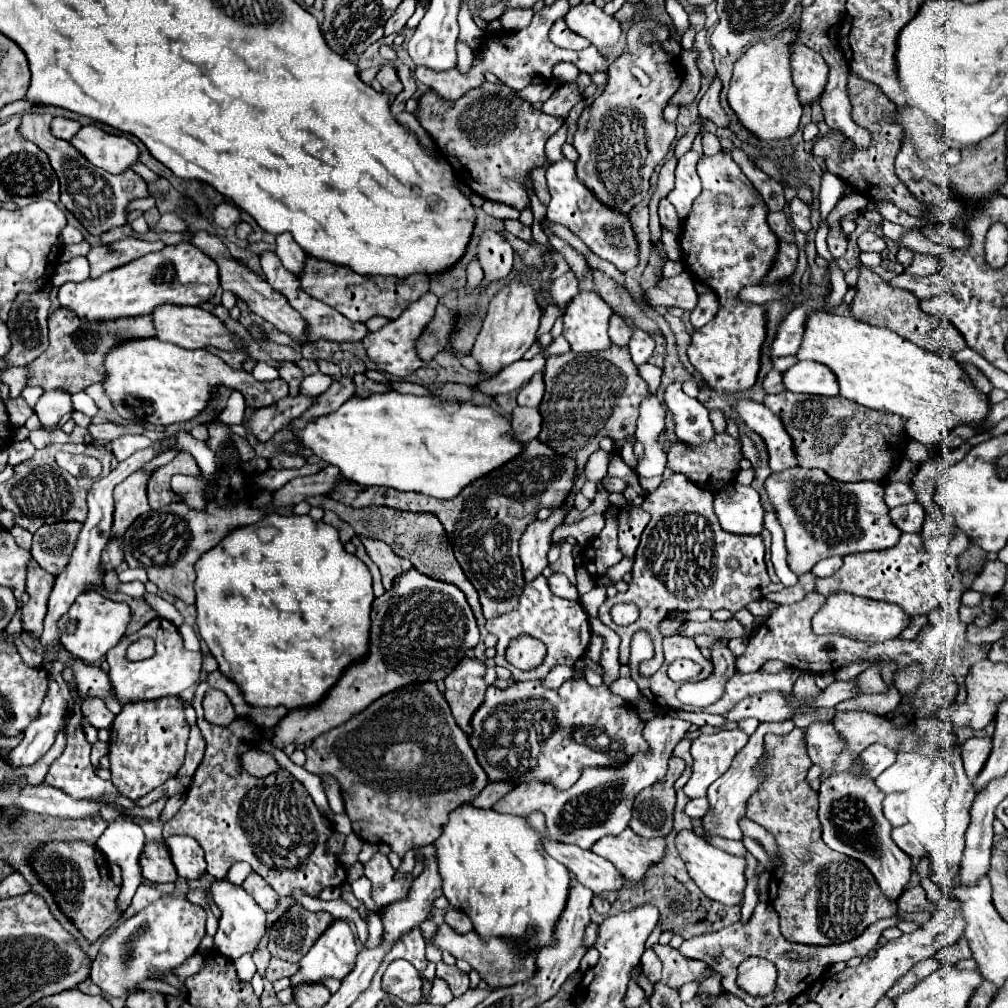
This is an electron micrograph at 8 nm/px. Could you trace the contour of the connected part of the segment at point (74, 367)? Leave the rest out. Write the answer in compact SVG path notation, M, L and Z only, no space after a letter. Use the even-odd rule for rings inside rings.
M64 307L56 309L48 317L48 329L50 329L50 347L32 365L28 365L32 373L30 385L40 385L44 387L44 391L62 389L68 393L78 393L84 391L88 385L104 381L104 355L116 343L124 343L124 339L156 337L150 315L112 319L104 323L86 323L86 319L80 319L74 311L68 311Z

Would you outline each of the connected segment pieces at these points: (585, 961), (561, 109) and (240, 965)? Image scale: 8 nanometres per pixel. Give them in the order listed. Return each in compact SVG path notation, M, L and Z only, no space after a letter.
M594 947L587 950L586 954L580 962L579 970L586 972L588 969L594 967L598 963L599 957L600 954Z
M564 83L558 87L558 91L544 103L544 111L548 115L554 115L554 117L560 117L560 119L566 119L570 109L582 99L582 95L578 93L576 85L574 83Z
M242 955L238 959L234 959L234 965L236 965L236 971L238 971L238 977L244 981L244 983L250 983L252 975L256 973L256 967L254 967L254 961L250 955Z

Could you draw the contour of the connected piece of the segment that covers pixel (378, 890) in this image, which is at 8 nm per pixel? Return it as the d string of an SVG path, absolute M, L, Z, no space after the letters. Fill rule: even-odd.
M376 853L364 865L364 875L372 883L372 899L378 905L388 905L388 903L400 901L404 895L408 895L410 881L408 879L394 879L396 869L390 865L388 857L382 853Z

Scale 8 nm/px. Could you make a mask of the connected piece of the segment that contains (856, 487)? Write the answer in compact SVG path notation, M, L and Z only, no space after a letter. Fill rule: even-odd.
M796 467L768 477L766 491L778 521L786 531L788 565L796 575L812 571L820 559L830 555L844 557L850 553L890 549L902 535L902 531L890 521L884 503L884 487L872 481L840 483L820 469Z

